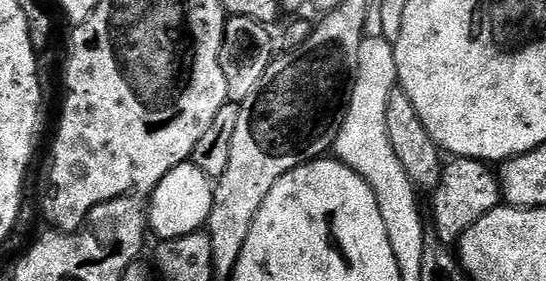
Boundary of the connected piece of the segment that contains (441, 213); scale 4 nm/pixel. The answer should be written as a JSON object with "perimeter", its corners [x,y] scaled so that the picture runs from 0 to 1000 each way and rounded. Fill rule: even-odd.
{"perimeter":[[[826,562],[811,591],[810,626],[802,655],[791,669],[791,694],[795,694],[791,797],[806,858],[819,872],[837,868],[842,840],[857,829],[857,815],[864,815],[864,801],[872,801],[879,772],[901,758],[901,744],[908,744],[921,719],[919,658],[907,598],[879,566]],[[822,794],[839,794],[833,826],[817,822]]]}

